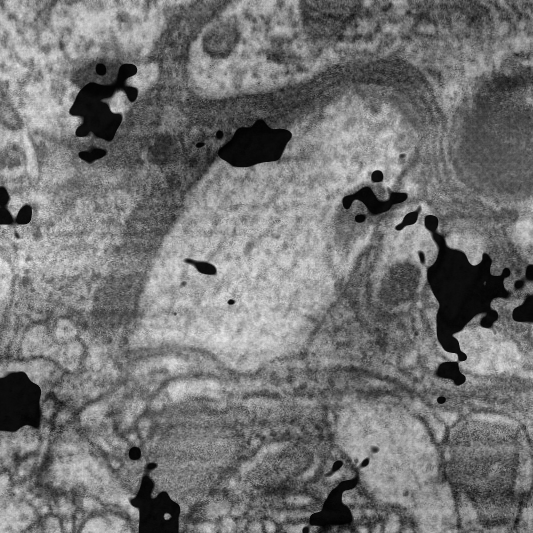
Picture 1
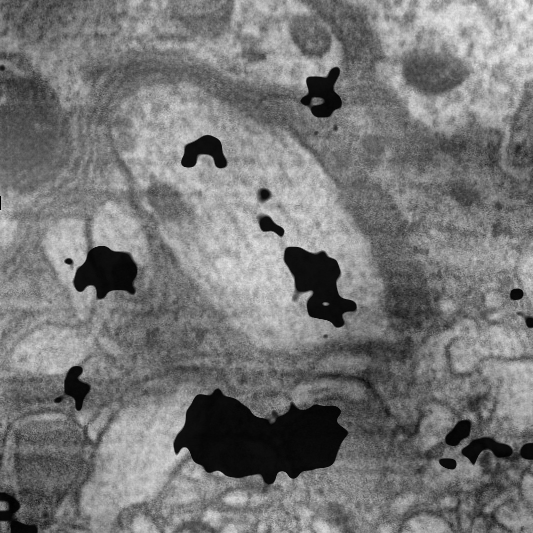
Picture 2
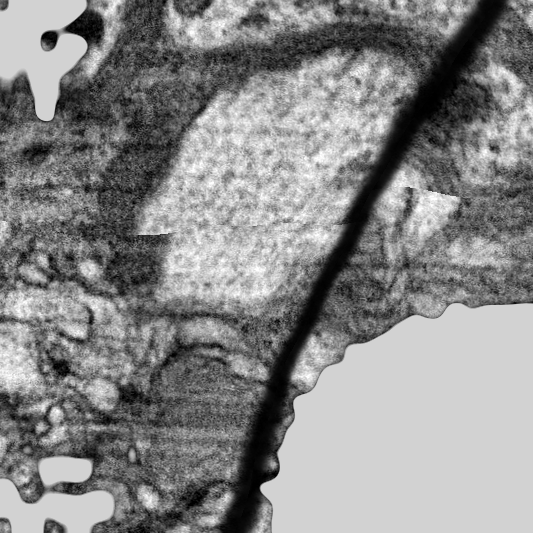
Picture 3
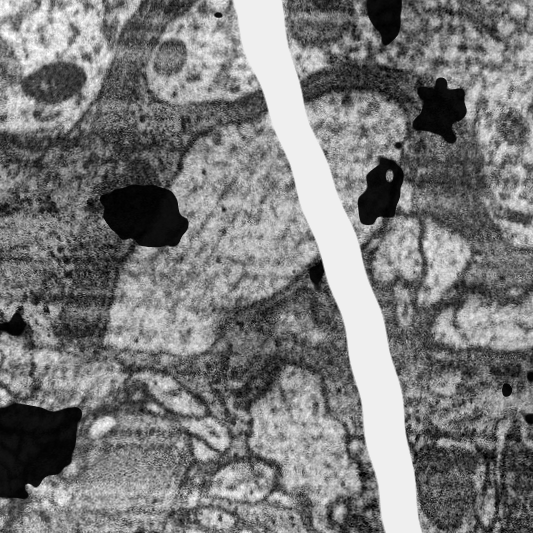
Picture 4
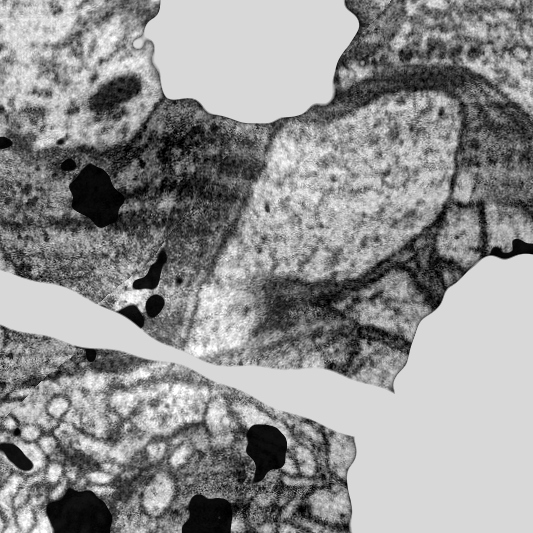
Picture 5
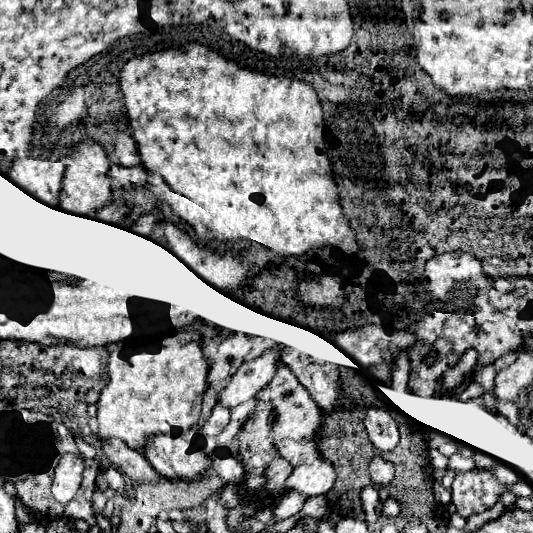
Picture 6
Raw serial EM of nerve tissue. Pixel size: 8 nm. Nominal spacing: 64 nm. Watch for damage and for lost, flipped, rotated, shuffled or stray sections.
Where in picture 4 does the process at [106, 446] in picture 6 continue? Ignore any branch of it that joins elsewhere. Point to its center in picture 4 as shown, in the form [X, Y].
[278, 497]

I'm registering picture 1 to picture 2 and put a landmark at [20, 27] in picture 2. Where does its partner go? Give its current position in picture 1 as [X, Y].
[512, 27]

